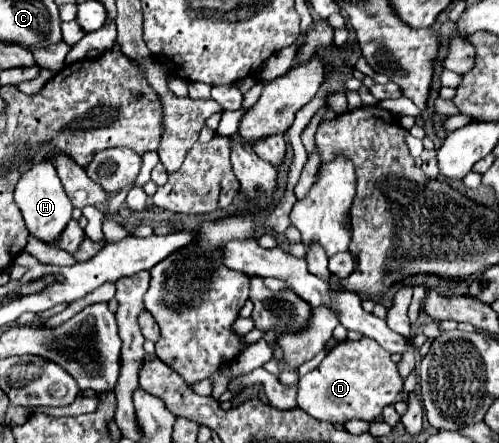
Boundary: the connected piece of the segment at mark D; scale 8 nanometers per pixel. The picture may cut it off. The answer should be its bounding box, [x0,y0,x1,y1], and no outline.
[299,338,403,426]

